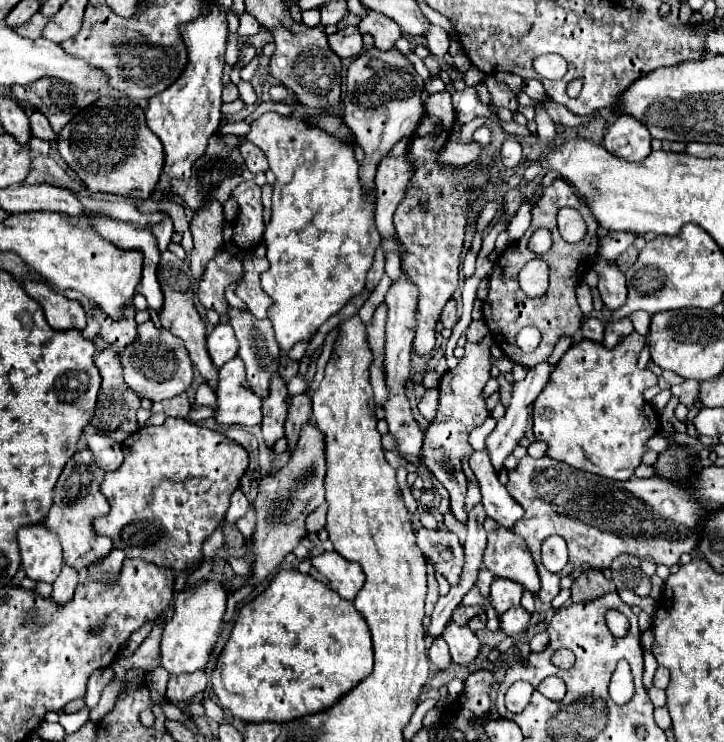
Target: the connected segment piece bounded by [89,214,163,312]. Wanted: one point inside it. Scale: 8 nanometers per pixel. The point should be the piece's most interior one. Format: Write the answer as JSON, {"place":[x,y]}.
{"place":[124,235]}

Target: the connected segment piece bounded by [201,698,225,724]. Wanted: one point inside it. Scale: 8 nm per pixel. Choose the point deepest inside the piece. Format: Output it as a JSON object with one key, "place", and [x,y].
{"place":[214,712]}

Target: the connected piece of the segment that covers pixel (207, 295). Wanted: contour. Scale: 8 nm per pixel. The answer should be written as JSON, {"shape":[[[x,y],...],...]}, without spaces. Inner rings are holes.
{"shape":[[[221,252],[207,264],[201,280],[197,296],[205,308],[217,310],[221,316],[227,316],[227,300],[225,300],[225,286],[235,282],[241,276],[241,260]]]}

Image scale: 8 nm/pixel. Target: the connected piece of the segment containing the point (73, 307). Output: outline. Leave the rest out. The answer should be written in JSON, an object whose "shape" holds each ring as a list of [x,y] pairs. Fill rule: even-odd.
{"shape":[[[25,280],[25,292],[31,294],[43,308],[45,318],[55,330],[85,330],[87,314],[77,300],[69,300],[67,296],[55,292],[43,280]]]}

